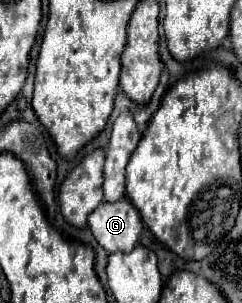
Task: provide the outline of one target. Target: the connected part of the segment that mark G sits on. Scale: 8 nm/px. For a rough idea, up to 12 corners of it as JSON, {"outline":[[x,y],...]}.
{"outline":[[127,198],[103,202],[87,224],[107,252],[131,252],[143,230]]}

